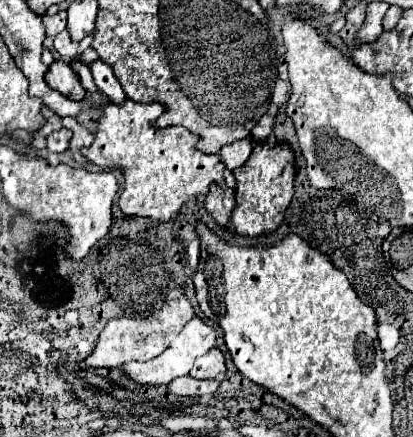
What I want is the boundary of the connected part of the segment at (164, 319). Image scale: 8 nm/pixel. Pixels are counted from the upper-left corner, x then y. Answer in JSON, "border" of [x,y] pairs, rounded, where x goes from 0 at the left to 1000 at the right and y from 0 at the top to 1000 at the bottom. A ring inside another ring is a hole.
{"border":[[[429,657],[429,661],[404,670],[400,693],[380,716],[332,721],[332,725],[298,721],[298,725],[264,730],[240,767],[230,803],[206,822],[206,831],[215,840],[288,840],[288,835],[303,835],[312,826],[370,822],[370,817],[390,812],[414,789],[414,780],[433,767],[433,757],[448,748],[448,739],[462,735],[467,725],[472,725],[467,698],[448,680],[443,661]]]}

